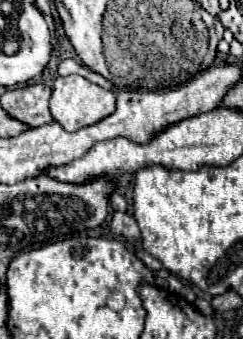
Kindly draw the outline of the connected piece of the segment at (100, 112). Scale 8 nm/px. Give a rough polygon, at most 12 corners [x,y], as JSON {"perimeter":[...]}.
{"perimeter":[[56,76],[50,112],[68,132],[114,112],[114,92]]}

